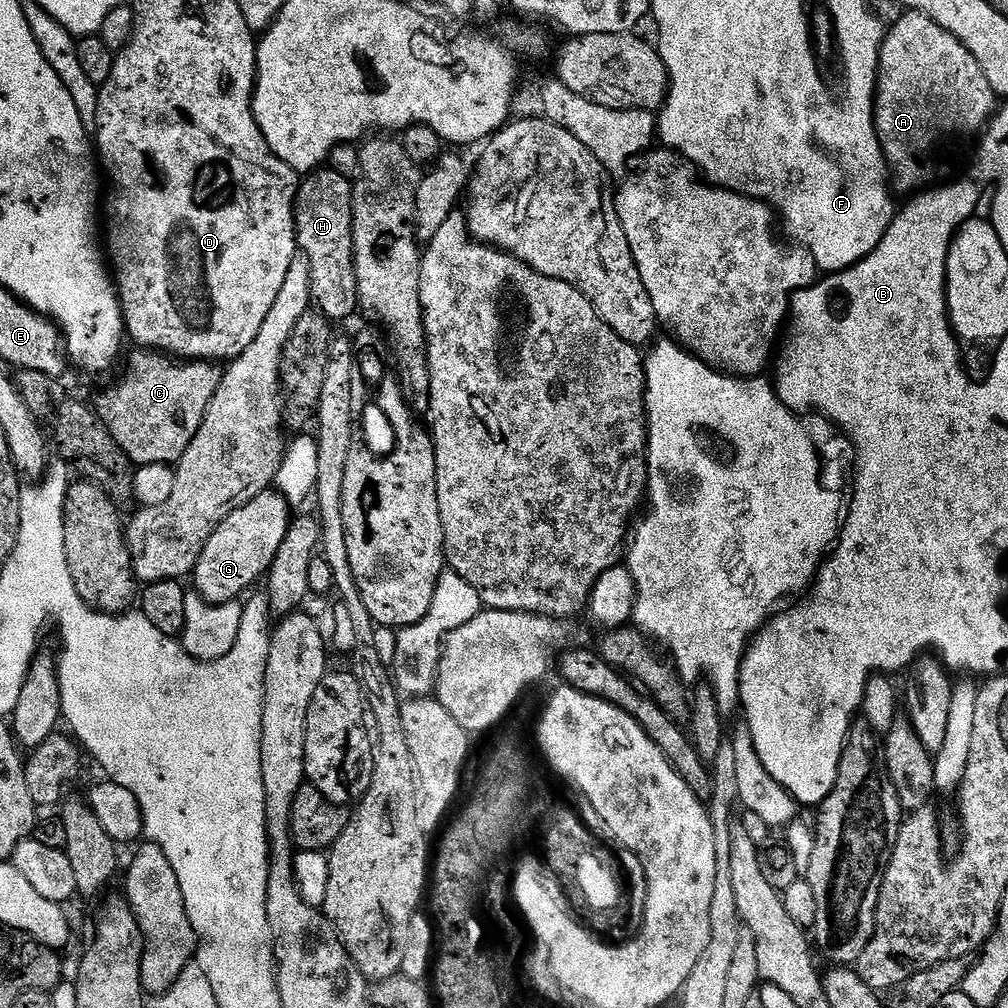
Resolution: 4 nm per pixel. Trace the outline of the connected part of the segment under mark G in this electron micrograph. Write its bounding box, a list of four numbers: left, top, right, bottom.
[194,490,294,604]

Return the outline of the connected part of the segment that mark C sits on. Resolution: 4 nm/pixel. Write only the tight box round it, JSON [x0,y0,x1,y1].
[94,350,223,466]

